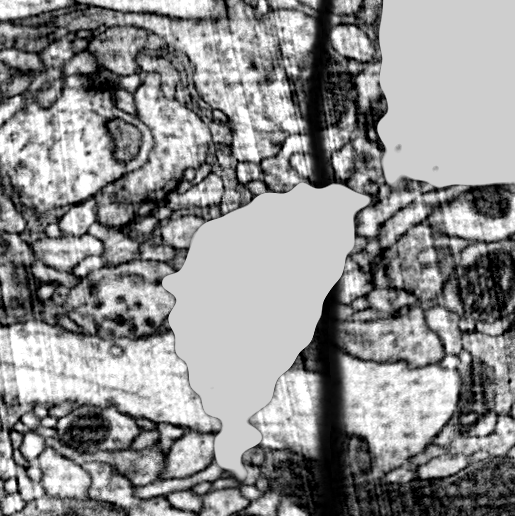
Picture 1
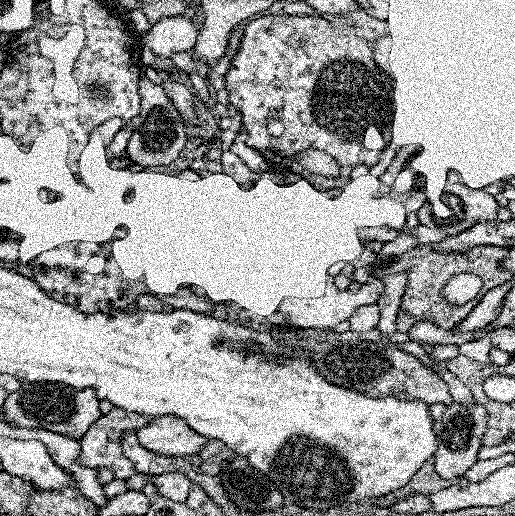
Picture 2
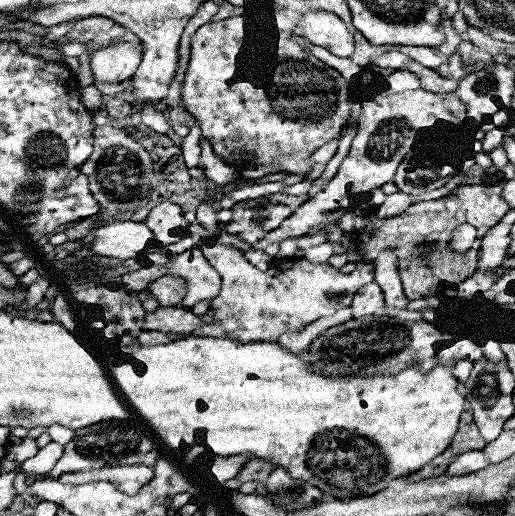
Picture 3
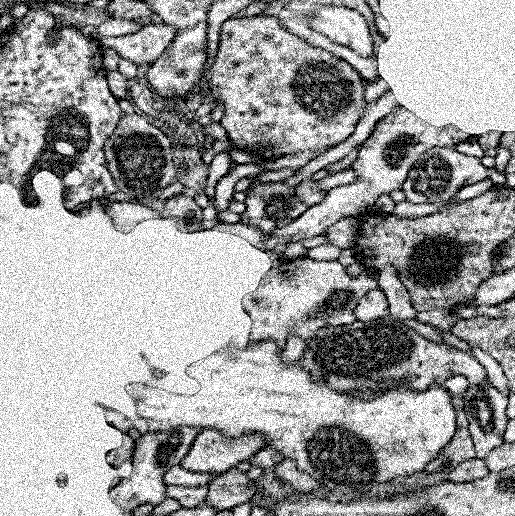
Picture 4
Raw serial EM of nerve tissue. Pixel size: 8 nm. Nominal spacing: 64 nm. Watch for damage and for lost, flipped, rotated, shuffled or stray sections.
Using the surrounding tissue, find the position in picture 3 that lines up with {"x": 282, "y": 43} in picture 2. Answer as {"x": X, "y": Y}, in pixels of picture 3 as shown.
{"x": 221, "y": 48}

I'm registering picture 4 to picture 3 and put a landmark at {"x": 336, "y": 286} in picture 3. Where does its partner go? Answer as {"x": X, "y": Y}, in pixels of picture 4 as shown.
{"x": 343, "y": 286}

